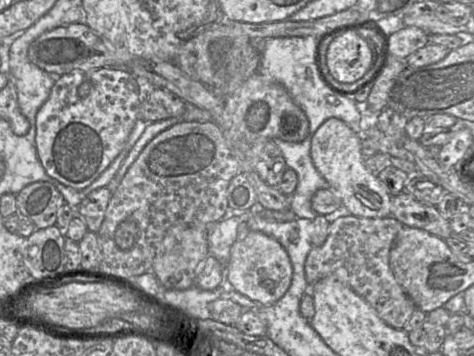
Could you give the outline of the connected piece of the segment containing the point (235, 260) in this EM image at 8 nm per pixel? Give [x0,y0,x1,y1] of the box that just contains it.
[225,231,293,306]

